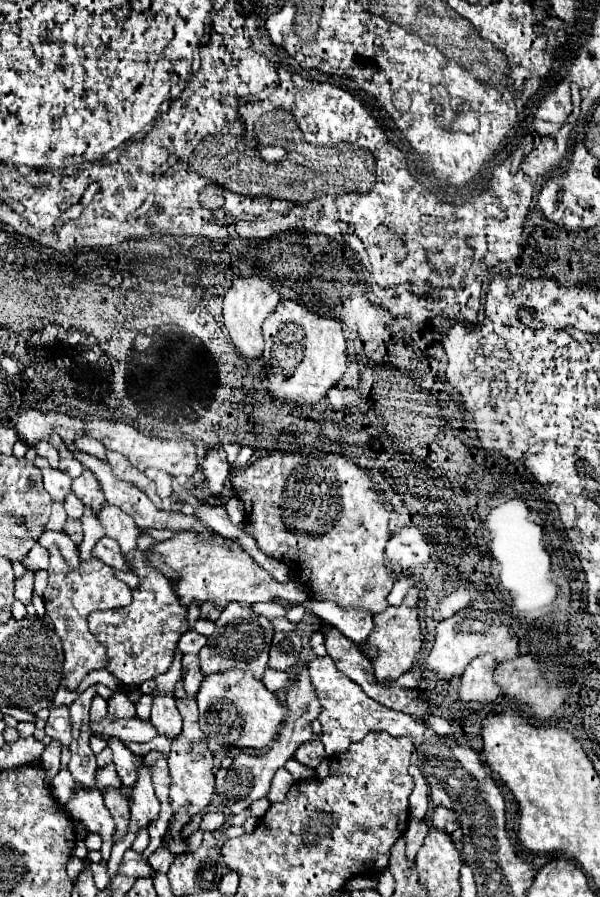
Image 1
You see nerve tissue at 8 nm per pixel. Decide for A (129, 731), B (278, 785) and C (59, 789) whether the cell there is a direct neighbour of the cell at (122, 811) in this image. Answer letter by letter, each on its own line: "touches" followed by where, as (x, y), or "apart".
A: apart
B: apart
C: apart

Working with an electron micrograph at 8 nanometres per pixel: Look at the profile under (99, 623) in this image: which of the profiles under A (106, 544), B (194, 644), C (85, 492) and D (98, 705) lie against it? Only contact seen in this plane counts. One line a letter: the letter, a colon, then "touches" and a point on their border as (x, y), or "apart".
A: touches (121, 550)
B: touches (182, 635)
C: touches (100, 507)
D: apart

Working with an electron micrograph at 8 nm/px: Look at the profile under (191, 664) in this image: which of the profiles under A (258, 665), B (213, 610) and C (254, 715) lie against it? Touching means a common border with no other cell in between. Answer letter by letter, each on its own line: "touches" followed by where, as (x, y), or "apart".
A: touches (200, 665)
B: apart
C: touches (200, 686)

